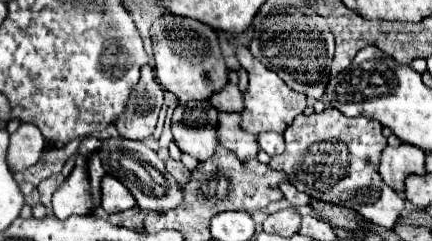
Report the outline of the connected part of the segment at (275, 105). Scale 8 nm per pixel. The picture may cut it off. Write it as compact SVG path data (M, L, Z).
M237 47L235 53L237 53L237 59L239 59L241 67L249 73L249 87L247 87L247 93L243 95L245 97L245 111L241 113L243 129L253 133L253 135L259 135L263 131L283 133L289 127L289 123L293 123L293 119L297 115L301 115L303 109L307 107L305 95L301 95L301 93L293 91L291 87L287 87L277 77L277 73L273 73L271 69L261 65L257 59L253 59L253 55L249 53L247 47Z

